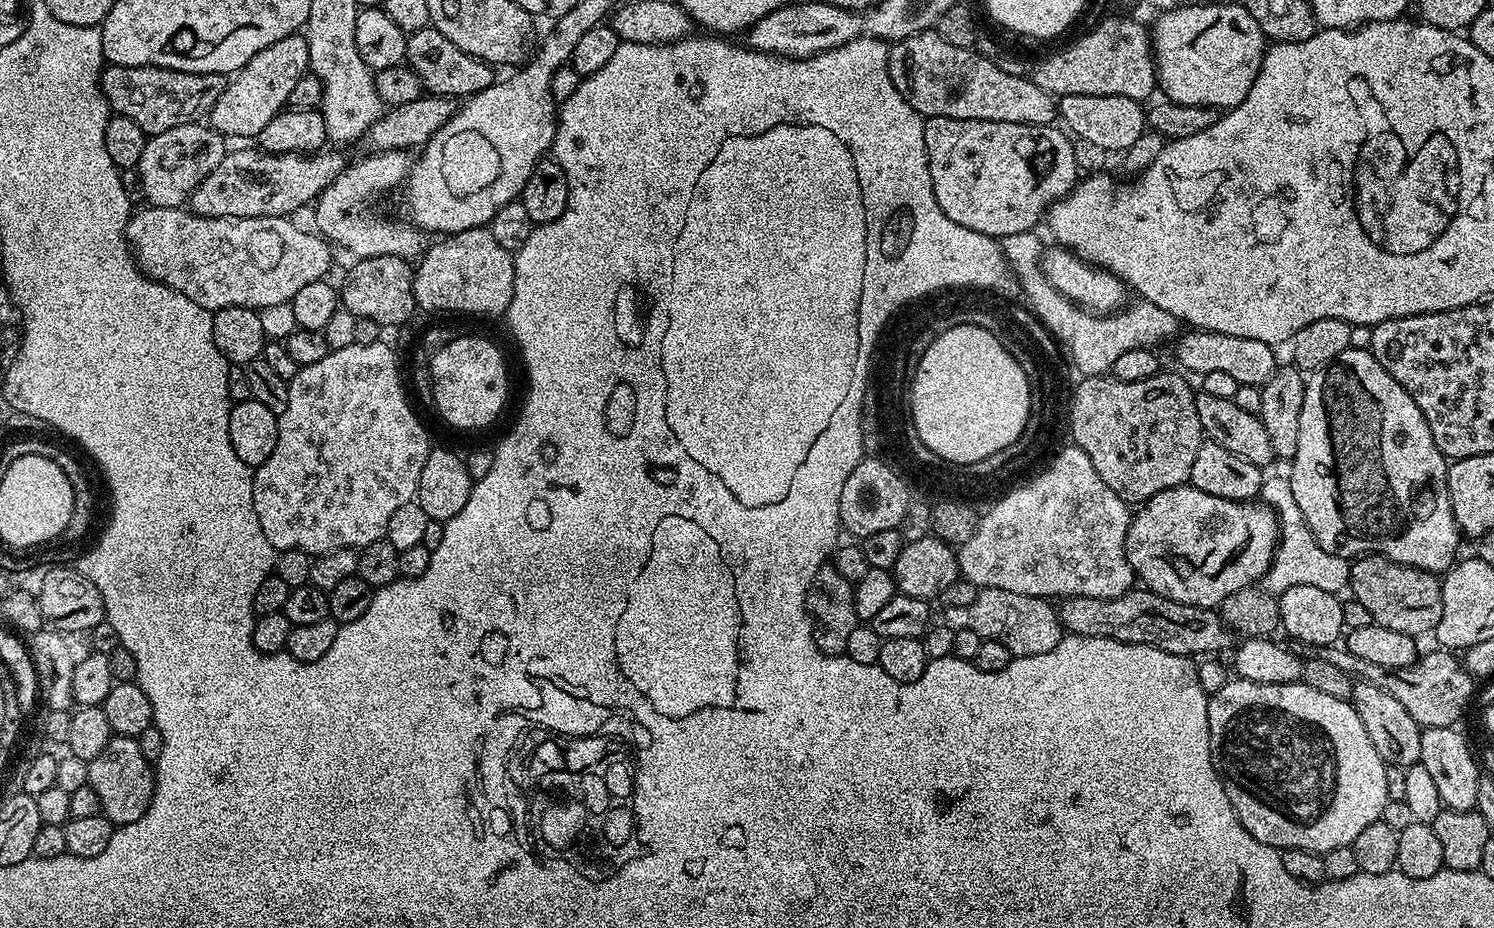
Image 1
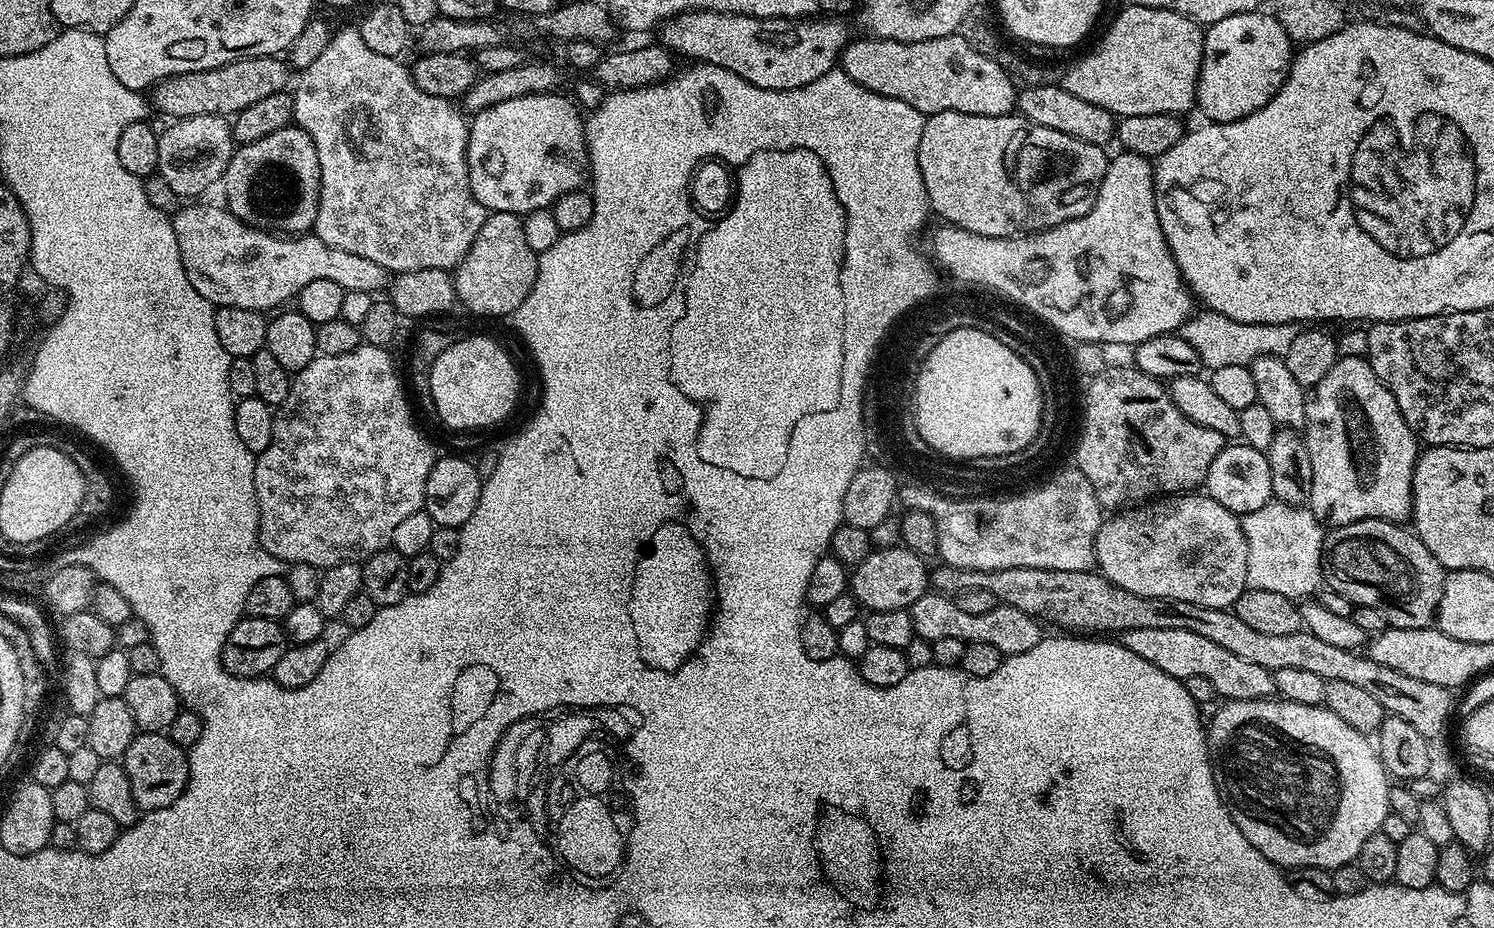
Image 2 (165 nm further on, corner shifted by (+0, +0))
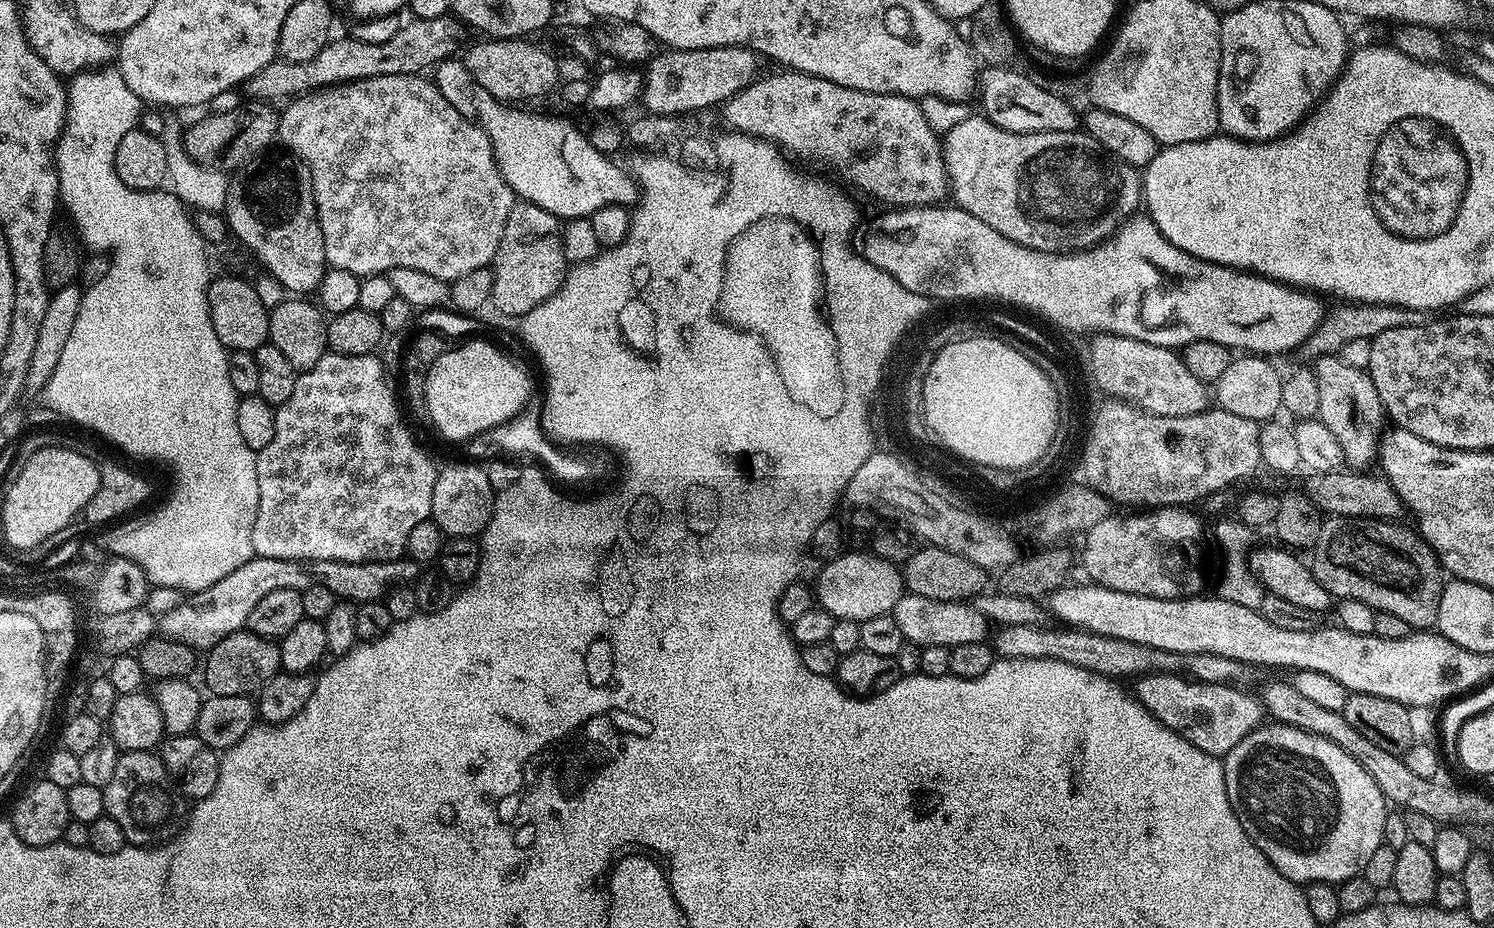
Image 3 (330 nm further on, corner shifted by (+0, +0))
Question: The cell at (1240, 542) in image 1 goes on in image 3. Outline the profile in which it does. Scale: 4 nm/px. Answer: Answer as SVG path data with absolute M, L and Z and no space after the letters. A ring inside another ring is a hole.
M1184 506L1140 510L1132 515L1136 516L1109 514L1104 522L1087 531L1082 540L1087 579L1110 590L1167 600L1193 595L1197 588L1192 567L1200 560L1203 522Z

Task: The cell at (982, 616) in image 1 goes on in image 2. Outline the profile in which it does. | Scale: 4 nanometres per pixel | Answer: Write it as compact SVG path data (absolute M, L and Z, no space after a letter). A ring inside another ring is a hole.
M935 590L924 593L918 602L911 606L912 621L917 636L934 641L938 638L958 638L965 642L990 642L990 646L998 646L1005 657L1026 654L1026 650L1038 646L1042 639L1041 621L1009 604L997 603L994 610L986 614L966 614L958 610L955 599L951 595Z

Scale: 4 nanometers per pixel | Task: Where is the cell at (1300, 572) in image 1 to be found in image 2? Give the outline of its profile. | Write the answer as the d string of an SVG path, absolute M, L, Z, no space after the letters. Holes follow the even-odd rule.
M1275 498L1268 501L1266 506L1253 512L1243 513L1240 525L1248 547L1246 562L1247 587L1254 590L1271 590L1273 594L1286 594L1291 600L1299 601L1313 595L1316 587L1322 584L1322 569L1320 559L1324 549L1325 529L1312 511L1299 504L1283 504Z

